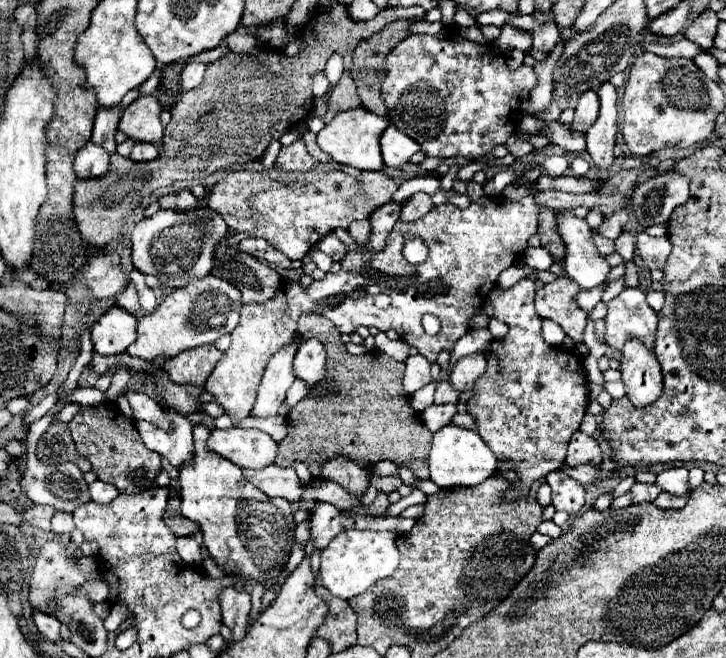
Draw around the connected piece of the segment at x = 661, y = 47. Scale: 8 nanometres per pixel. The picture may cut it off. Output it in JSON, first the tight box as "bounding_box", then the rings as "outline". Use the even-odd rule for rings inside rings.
{"bounding_box":[640,38,700,58],"outline":[[[680,38],[674,42],[642,42],[640,48],[660,58],[694,58],[700,52],[686,38]]]}

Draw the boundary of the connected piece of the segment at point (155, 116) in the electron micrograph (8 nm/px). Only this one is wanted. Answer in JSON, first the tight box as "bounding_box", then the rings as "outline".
{"bounding_box":[118,96,164,142],"outline":[[[140,96],[120,116],[118,130],[136,142],[160,142],[164,126],[160,122],[160,104],[154,96]]]}

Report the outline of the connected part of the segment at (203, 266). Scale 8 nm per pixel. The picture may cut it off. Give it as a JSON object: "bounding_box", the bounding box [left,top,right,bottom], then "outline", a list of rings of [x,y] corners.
{"bounding_box":[132,208,228,290],"outline":[[[198,208],[192,212],[160,210],[152,218],[140,220],[132,230],[132,264],[142,274],[156,276],[164,288],[176,290],[192,278],[204,278],[212,270],[212,254],[216,242],[228,232],[220,214]]]}

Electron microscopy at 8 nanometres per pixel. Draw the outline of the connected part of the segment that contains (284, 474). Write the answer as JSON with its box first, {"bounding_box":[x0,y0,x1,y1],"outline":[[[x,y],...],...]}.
{"bounding_box":[244,464,306,502],"outline":[[[270,464],[262,470],[244,470],[244,478],[248,478],[268,498],[282,496],[288,502],[298,502],[306,490],[306,484],[300,482],[294,468],[282,468],[276,464]]]}

